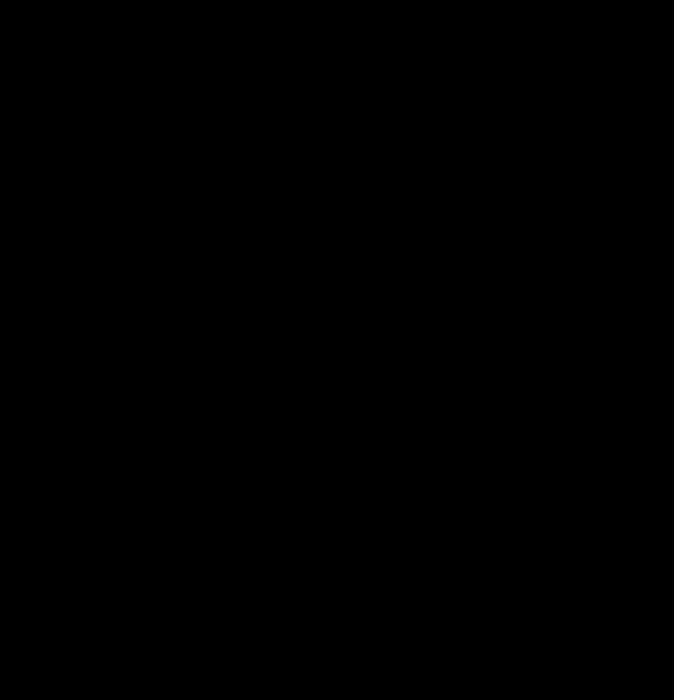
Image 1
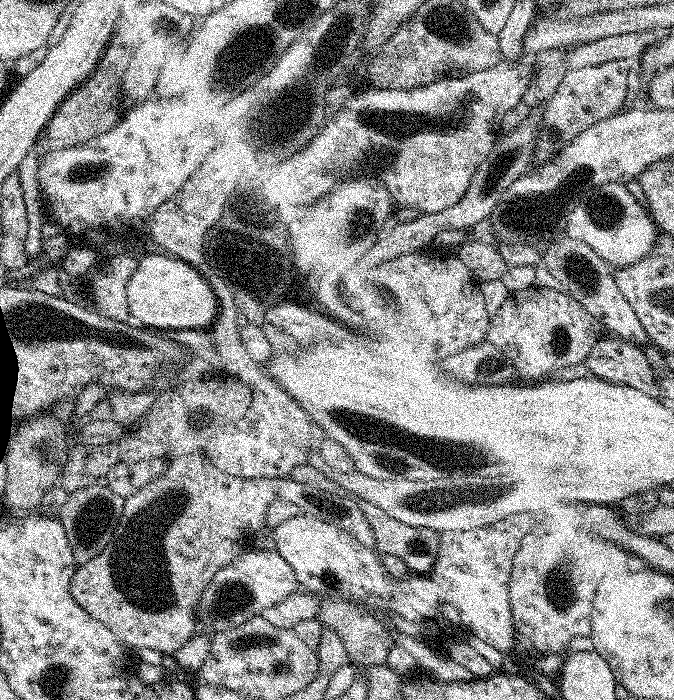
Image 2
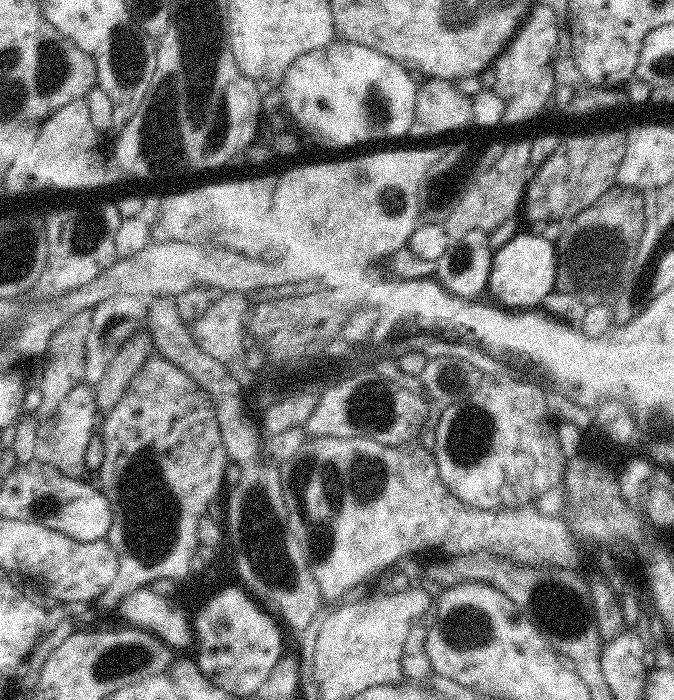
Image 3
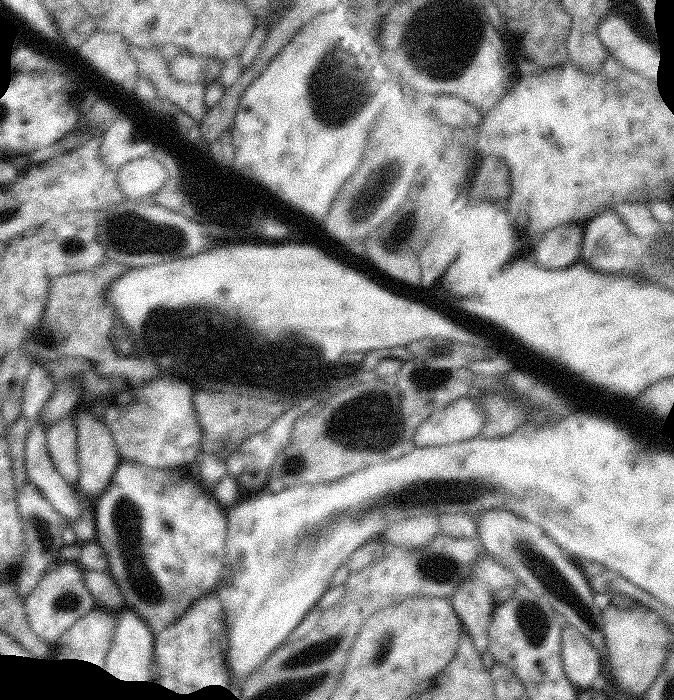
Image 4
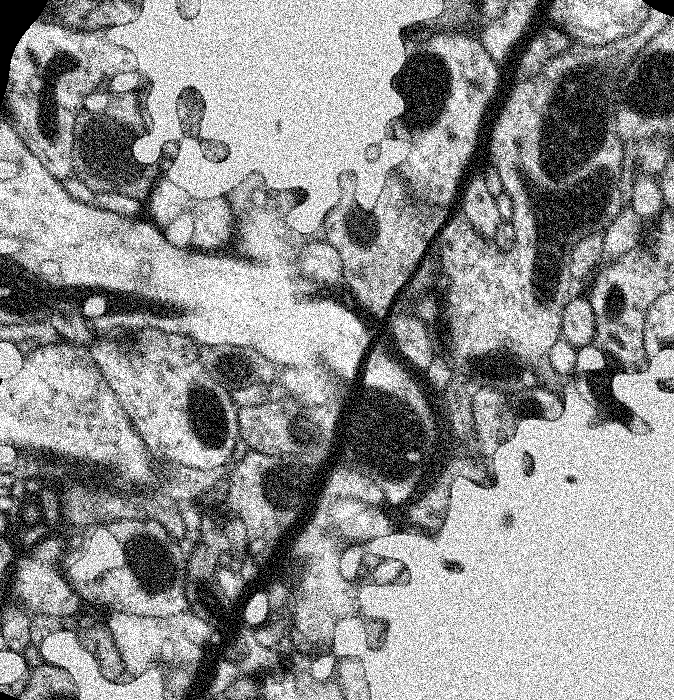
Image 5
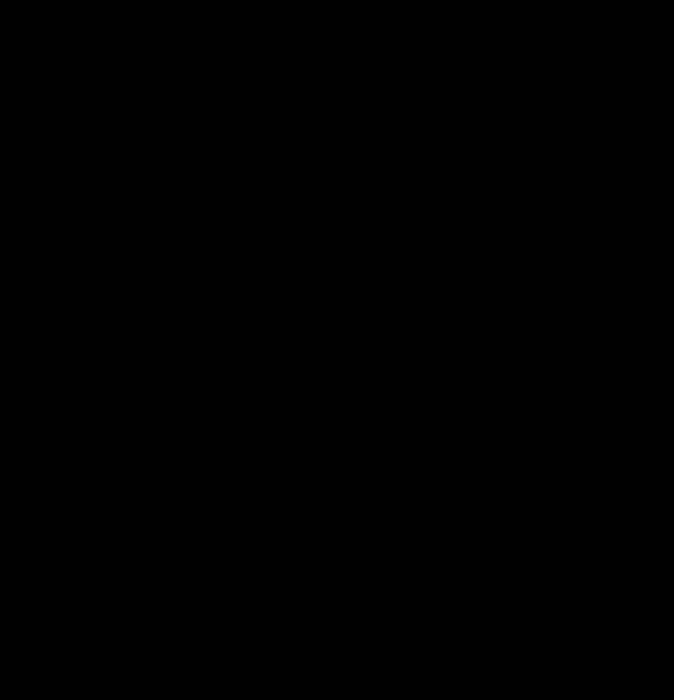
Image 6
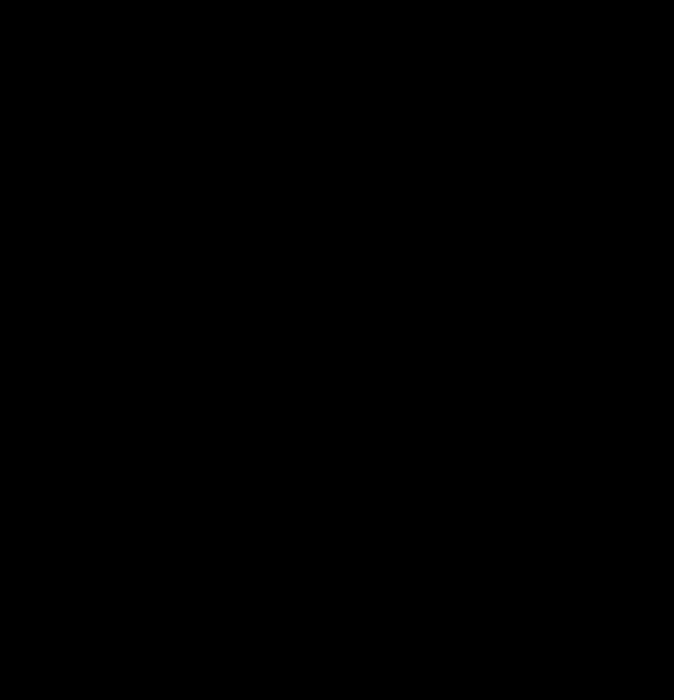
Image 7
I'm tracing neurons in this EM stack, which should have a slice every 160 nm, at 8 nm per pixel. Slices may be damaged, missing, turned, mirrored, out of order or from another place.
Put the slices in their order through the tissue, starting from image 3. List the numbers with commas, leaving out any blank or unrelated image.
3, 5, 4, 2

